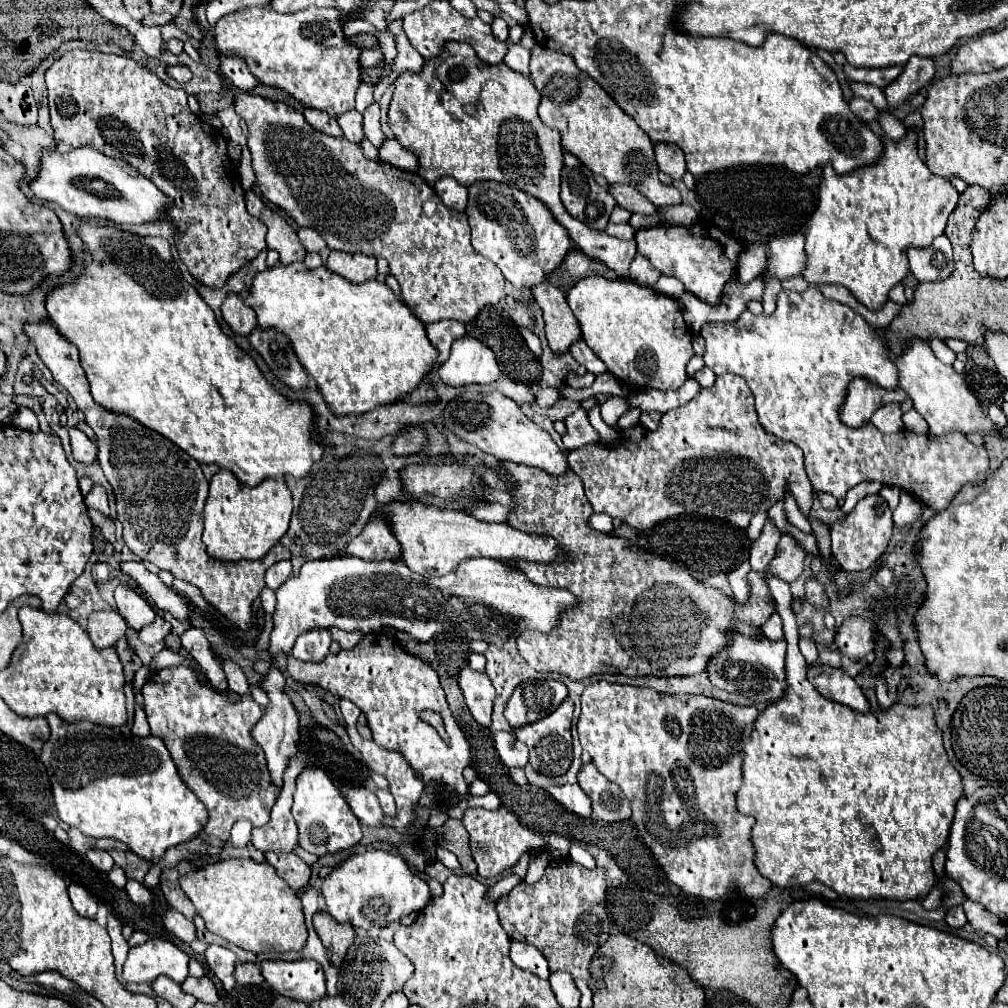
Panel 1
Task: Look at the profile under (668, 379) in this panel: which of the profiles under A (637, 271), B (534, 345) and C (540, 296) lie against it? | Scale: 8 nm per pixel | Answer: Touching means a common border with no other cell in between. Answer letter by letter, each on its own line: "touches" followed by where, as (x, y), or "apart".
A: touches (641, 285)
B: apart
C: touches (573, 314)

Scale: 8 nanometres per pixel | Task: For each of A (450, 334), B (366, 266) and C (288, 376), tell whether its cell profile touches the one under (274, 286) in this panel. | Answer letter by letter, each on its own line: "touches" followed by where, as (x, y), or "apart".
A: touches (434, 347)
B: touches (346, 278)
C: touches (292, 346)

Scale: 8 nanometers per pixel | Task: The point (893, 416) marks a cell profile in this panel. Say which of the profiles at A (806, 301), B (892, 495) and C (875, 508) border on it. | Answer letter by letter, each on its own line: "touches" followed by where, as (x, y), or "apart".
A: touches (882, 431)
B: apart
C: apart

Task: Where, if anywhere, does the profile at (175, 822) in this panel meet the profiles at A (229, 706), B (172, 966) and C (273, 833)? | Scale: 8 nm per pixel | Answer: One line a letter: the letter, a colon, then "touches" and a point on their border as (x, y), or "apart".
A: touches (183, 779)
B: apart
C: apart

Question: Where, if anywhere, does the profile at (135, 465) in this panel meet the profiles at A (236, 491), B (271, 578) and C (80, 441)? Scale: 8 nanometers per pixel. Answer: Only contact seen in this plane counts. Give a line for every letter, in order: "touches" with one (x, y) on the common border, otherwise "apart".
A: touches (206, 545)
B: touches (270, 566)
C: touches (97, 450)

